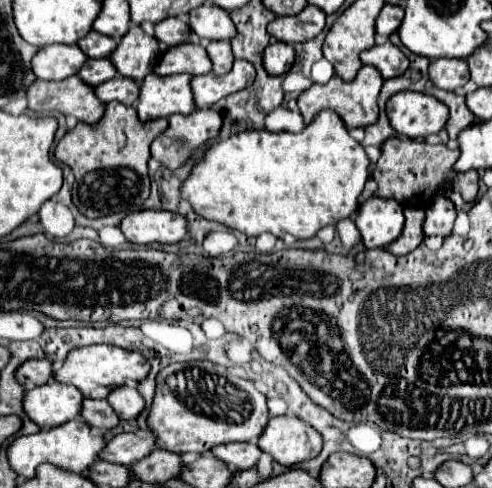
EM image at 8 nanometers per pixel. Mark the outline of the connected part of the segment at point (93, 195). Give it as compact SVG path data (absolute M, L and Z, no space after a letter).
M115 101L107 105L101 121L93 125L77 123L75 129L67 131L55 147L55 157L73 169L73 205L89 219L141 207L151 193L147 171L151 159L149 145L167 129L167 125L167 119L143 123L139 121L135 107Z

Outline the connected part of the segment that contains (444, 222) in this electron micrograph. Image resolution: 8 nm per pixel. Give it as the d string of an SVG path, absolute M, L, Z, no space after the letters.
M437 195L433 205L427 209L427 217L423 223L423 231L427 237L431 235L441 235L449 237L453 231L453 223L457 217L457 209L449 197Z

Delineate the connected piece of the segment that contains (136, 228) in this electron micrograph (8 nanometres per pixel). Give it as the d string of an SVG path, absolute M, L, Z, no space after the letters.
M143 209L127 215L121 221L121 231L129 243L135 245L173 245L187 235L187 217L167 213L165 209Z

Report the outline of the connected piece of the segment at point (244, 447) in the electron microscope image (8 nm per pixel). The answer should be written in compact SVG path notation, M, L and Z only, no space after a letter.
M223 443L215 445L211 453L223 463L227 463L231 469L243 471L257 465L261 449L255 443Z

